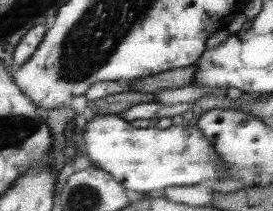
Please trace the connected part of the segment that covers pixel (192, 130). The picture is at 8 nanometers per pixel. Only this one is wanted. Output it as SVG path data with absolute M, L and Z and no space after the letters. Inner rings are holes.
M120 113L104 114L90 118L83 134L76 133L73 125L72 140L75 149L81 149L93 165L111 173L118 183L122 182L125 190L138 193L160 191L172 185L180 187L220 181L223 172L223 163L215 154L215 148L195 125L181 123L160 130L136 128L130 126Z

